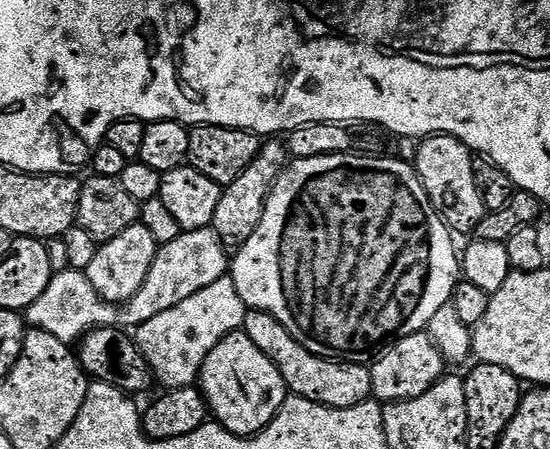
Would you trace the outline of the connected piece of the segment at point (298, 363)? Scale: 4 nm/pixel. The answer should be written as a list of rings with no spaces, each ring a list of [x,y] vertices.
[[[261,309],[251,310],[246,315],[242,332],[254,339],[254,347],[271,359],[274,367],[278,367],[284,384],[295,396],[328,405],[331,409],[349,409],[372,397],[372,370],[367,364],[360,365],[364,363],[359,360],[338,361],[331,357],[319,357],[306,351],[306,347],[302,347],[302,343],[298,343],[294,335],[290,335],[290,331],[274,319],[274,315],[263,313]]]

